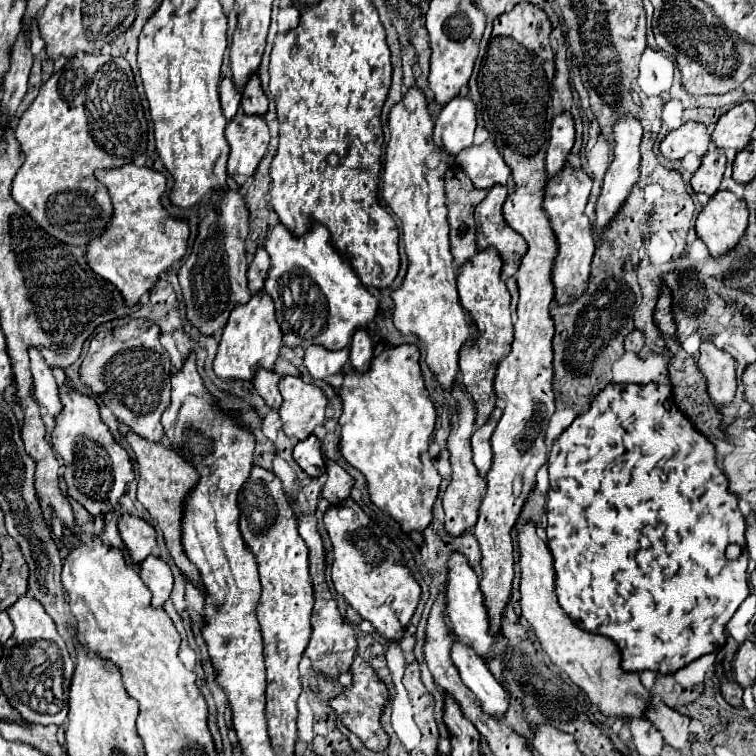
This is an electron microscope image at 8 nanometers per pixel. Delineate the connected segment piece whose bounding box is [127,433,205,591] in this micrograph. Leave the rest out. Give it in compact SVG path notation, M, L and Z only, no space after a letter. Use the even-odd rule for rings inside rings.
M129 433L127 435L127 443L131 445L131 449L135 451L137 463L139 463L139 487L137 487L137 499L143 503L143 507L151 513L153 521L157 523L157 527L163 531L167 549L175 561L175 565L181 569L181 573L193 581L193 585L197 585L201 591L205 591L205 587L201 585L197 567L185 557L185 551L181 549L181 517L183 517L183 503L185 503L185 493L189 493L189 489L193 489L193 485L197 485L197 469L193 469L193 465L185 463L173 449L167 449L161 443L151 443L143 437L139 437L137 433Z

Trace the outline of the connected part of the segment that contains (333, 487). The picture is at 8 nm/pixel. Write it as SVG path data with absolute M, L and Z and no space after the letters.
M327 461L327 483L321 489L321 497L325 497L331 505L341 505L353 487L353 477L343 471L335 461Z

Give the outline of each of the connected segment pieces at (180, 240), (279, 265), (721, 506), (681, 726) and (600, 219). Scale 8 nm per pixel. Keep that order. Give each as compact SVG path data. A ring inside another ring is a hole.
M127 163L119 169L97 169L95 177L109 189L113 215L103 233L87 243L87 265L99 277L113 283L121 291L127 305L137 305L143 293L157 283L159 275L183 259L189 225L187 221L171 219L163 209L161 195L167 181L161 173Z
M277 223L263 241L271 259L265 291L275 301L283 343L289 347L309 347L305 349L303 363L313 379L341 373L343 365L349 361L349 347L345 345L349 345L355 329L369 329L369 323L375 321L379 309L377 299L361 285L349 261L329 241L329 231L317 223L301 237L295 237L289 229ZM321 317L325 317L325 321L321 321Z
M647 383L647 385L607 385L593 401L587 413L581 413L553 443L549 455L549 493L547 493L547 545L555 561L555 593L563 611L581 627L591 633L601 633L617 643L623 655L621 667L625 671L657 671L675 673L687 663L699 659L705 653L713 653L725 645L725 625L737 611L737 607L749 595L747 585L747 553L737 559L727 559L725 551L731 543L745 547L745 517L737 507L737 495L727 487L727 477L715 463L715 447L711 441L693 429L691 421L673 405L671 385Z
M651 701L649 709L645 709L645 719L649 719L661 733L665 743L679 751L689 751L691 743L689 737L691 733L687 731L689 727L689 717L679 715L675 709L667 707L663 701Z
M623 117L617 121L615 125L615 155L613 155L613 161L605 173L605 181L603 181L603 189L599 193L599 199L595 203L595 227L597 231L601 233L609 221L617 215L617 211L621 209L621 205L625 203L625 197L629 195L629 191L633 189L637 177L639 177L639 141L641 141L641 135L643 135L643 129L641 129L641 123L633 117Z

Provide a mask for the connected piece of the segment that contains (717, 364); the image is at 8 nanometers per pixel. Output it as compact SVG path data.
M703 341L701 357L697 365L707 379L707 389L709 389L711 399L717 405L731 403L735 397L735 389L737 389L735 359L727 351L717 349L711 341Z

